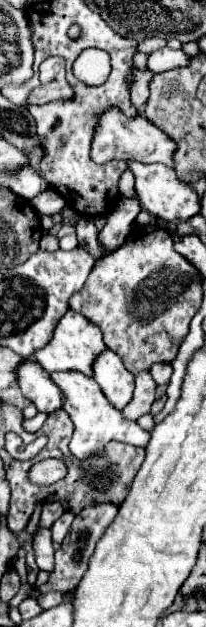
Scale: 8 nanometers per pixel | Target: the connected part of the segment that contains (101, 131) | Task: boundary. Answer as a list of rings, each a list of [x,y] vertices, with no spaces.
[[[109,109],[99,117],[99,127],[95,131],[95,139],[91,145],[91,159],[99,165],[123,159],[123,161],[139,161],[139,163],[163,163],[167,167],[173,167],[173,153],[177,151],[177,143],[171,141],[167,133],[157,129],[153,123],[149,123],[145,117],[129,119],[119,109]]]

